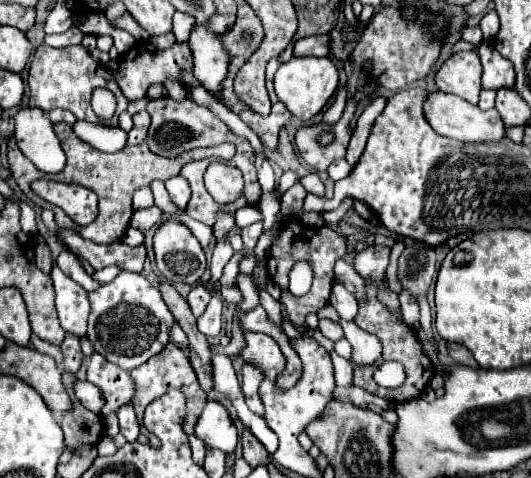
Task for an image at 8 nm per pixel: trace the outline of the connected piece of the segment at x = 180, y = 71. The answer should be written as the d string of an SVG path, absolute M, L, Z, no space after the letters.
M137 42L129 52L123 54L119 68L121 68L123 76L117 78L117 84L123 90L123 94L127 96L127 100L145 98L147 88L151 84L163 84L165 78L173 78L175 82L183 84L185 88L201 86L201 82L193 76L193 52L191 52L189 42L177 42L167 50L149 48L149 42Z

